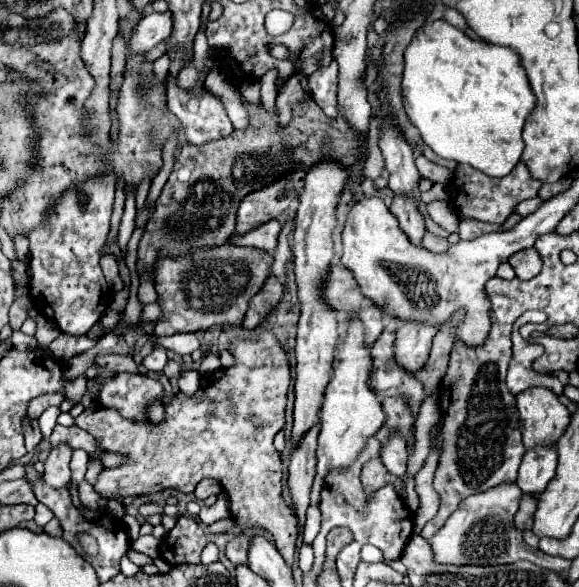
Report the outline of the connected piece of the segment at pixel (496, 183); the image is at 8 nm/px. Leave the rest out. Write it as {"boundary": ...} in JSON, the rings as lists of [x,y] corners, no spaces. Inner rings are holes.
{"boundary":[[[518,162],[514,172],[510,172],[508,176],[502,178],[490,178],[470,166],[458,166],[454,178],[448,184],[450,190],[450,198],[454,200],[456,212],[460,218],[472,218],[472,220],[480,220],[480,222],[494,222],[498,226],[504,224],[504,220],[514,212],[516,204],[520,204],[526,198],[538,196],[542,184],[538,184],[536,180],[530,178],[528,168]]]}

